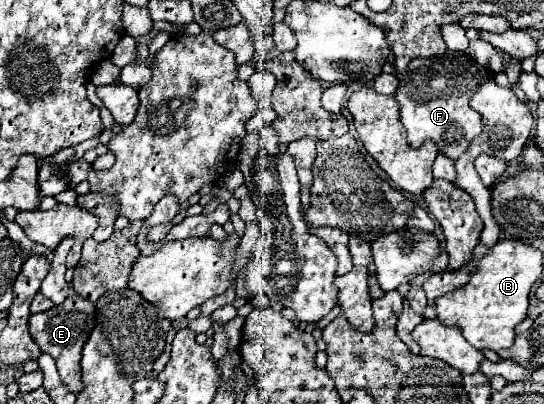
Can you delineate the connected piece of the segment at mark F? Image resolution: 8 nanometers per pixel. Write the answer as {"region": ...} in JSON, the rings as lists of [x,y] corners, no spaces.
{"region":[[[447,51],[439,57],[427,57],[427,61],[425,57],[413,59],[399,75],[401,83],[395,91],[409,145],[419,147],[423,141],[433,141],[439,153],[459,159],[469,143],[481,133],[481,117],[469,107],[469,99],[487,79],[487,71],[461,51]]]}

